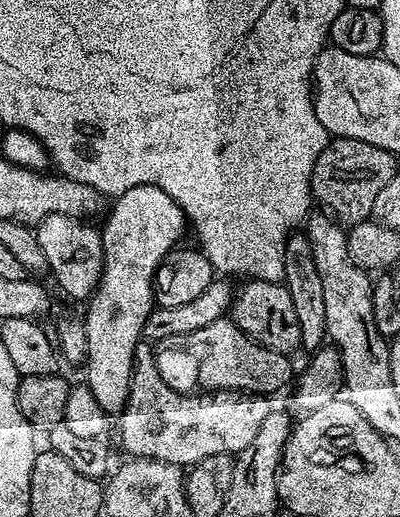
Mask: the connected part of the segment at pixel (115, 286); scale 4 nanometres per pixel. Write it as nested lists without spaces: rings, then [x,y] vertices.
[[[133,186],[133,190],[125,190],[123,196],[114,201],[107,221],[101,224],[103,234],[103,273],[90,300],[86,301],[87,316],[82,317],[83,332],[87,336],[87,363],[85,383],[93,390],[98,404],[109,414],[119,414],[123,411],[129,398],[131,385],[131,367],[135,364],[135,348],[141,343],[145,318],[157,307],[155,303],[155,271],[165,254],[180,243],[183,227],[188,227],[189,221],[184,216],[181,206],[165,194],[163,188],[157,186]]]

